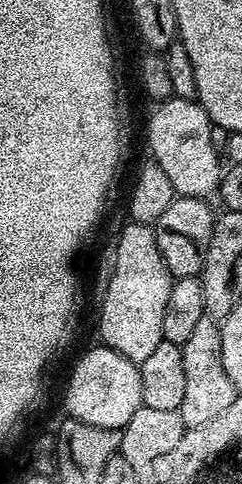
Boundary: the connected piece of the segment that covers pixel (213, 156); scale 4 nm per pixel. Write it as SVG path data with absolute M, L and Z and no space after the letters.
M177 96L162 102L158 117L149 129L148 150L154 154L158 166L164 168L168 180L172 180L172 188L179 195L209 199L210 193L213 190L215 193L221 187L224 165L222 166L219 147L218 150L214 147L214 133L215 127L201 102Z

